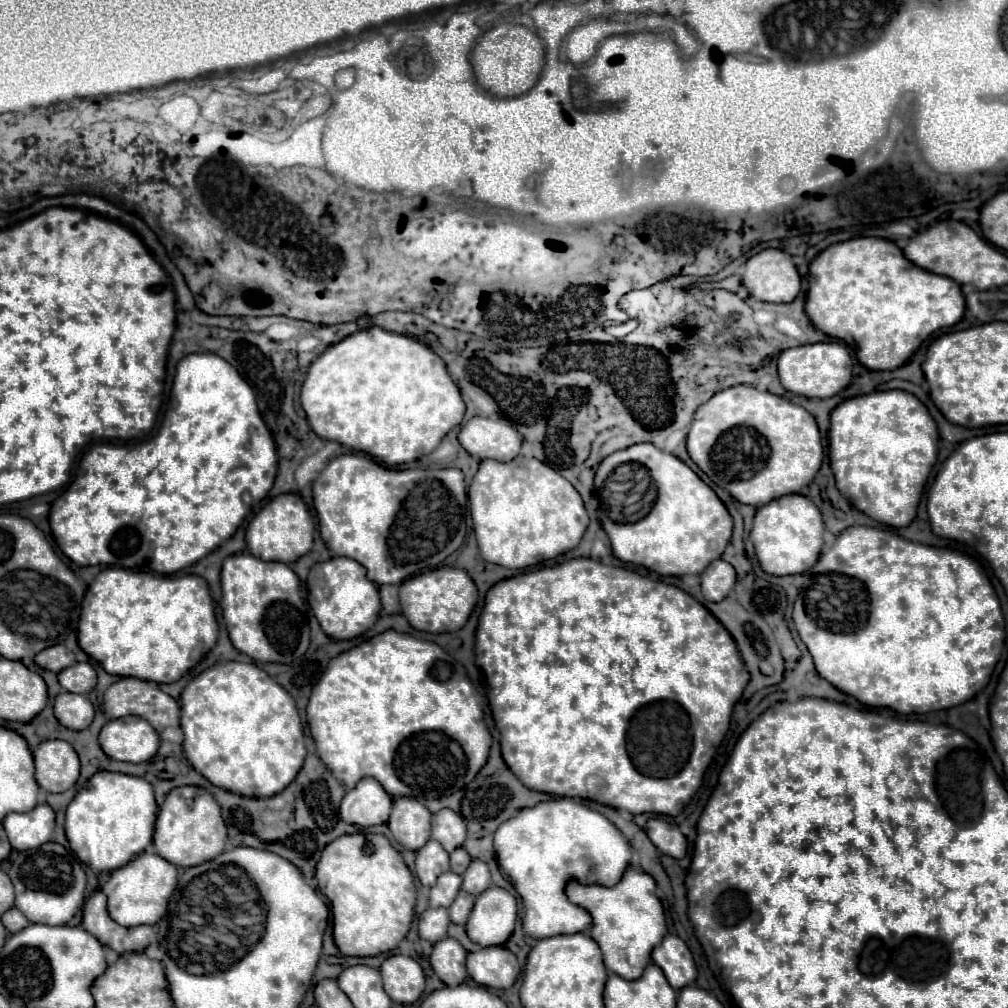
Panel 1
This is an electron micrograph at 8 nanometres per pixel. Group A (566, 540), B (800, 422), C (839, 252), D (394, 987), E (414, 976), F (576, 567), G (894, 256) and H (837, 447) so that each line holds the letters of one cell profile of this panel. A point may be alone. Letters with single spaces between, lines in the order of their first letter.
A
B
C G
D E
F
H

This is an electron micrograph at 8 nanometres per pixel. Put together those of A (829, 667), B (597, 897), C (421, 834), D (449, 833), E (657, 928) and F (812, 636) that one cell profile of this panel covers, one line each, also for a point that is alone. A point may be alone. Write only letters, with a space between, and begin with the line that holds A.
A F
B E
C
D

